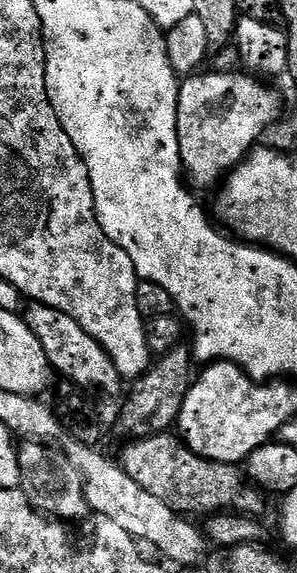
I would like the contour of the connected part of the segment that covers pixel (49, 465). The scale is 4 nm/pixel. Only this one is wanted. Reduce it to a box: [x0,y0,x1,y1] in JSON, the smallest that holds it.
[19,441,89,521]

